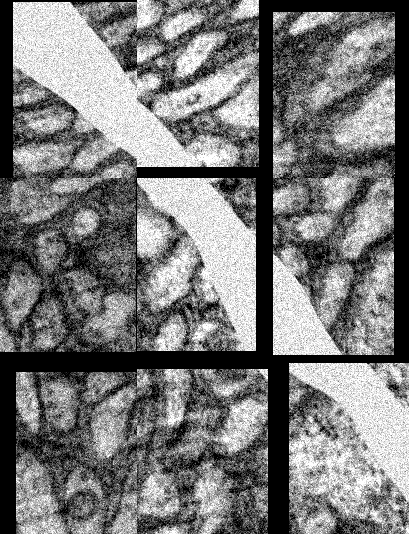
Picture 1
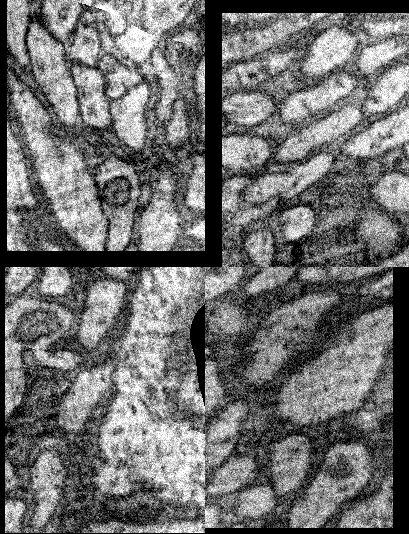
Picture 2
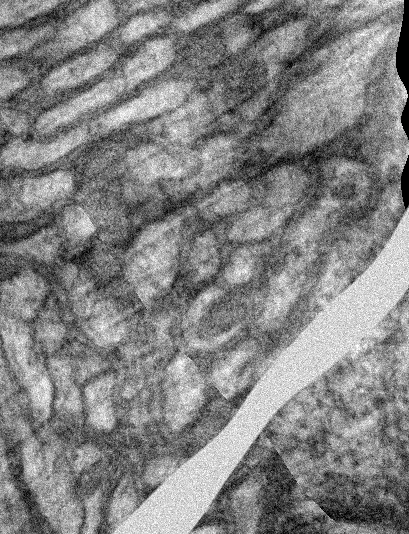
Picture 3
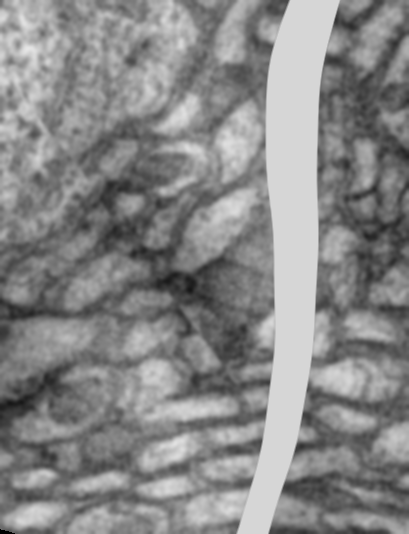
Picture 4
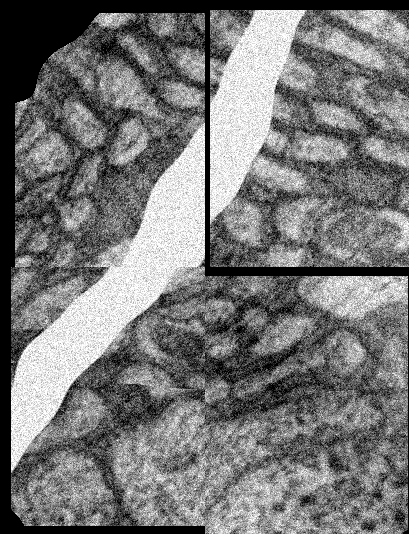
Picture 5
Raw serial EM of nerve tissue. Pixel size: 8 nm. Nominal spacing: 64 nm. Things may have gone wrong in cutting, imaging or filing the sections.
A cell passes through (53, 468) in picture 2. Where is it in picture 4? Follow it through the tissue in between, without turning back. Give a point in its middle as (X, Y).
(230, 43)

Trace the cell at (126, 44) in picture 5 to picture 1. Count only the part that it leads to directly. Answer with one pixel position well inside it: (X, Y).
(34, 159)

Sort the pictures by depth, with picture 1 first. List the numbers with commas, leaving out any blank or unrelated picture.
1, 2, 3, 4, 5

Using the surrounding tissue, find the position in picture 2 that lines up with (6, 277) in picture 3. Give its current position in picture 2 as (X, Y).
(37, 0)

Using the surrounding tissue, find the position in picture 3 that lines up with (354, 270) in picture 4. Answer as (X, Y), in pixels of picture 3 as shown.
(62, 303)

